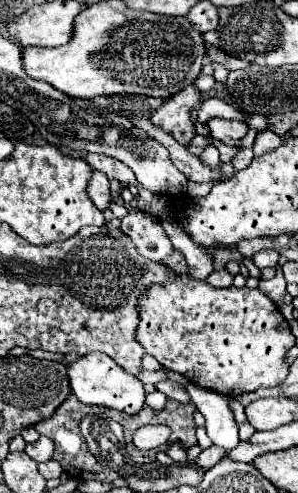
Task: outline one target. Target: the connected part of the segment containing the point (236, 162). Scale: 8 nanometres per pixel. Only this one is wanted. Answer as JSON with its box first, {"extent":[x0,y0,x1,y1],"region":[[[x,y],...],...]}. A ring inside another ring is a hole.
{"extent":[231,148,254,171],"region":[[[240,148],[231,163],[234,168],[239,171],[248,167],[253,158],[254,153],[252,149]]]}

